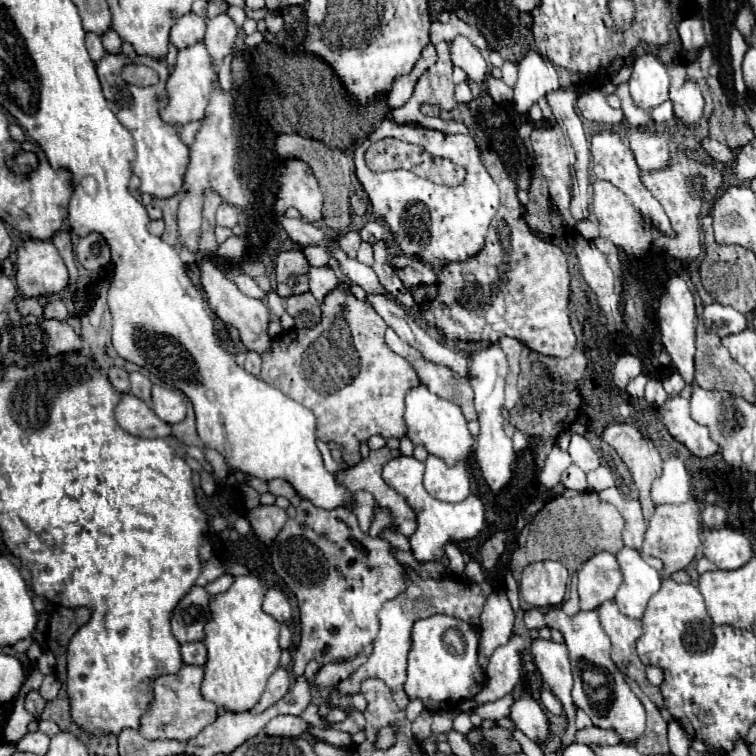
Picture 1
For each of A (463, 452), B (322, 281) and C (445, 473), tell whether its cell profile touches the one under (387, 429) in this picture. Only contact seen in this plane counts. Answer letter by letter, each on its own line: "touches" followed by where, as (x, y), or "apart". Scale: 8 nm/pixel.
A: touches (404, 408)
B: touches (328, 293)
C: apart

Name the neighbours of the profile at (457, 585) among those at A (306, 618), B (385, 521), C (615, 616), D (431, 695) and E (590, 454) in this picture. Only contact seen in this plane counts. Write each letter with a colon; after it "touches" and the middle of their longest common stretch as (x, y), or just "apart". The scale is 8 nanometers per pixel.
A: touches (387, 601)
B: apart
C: apart
D: touches (411, 642)
E: apart

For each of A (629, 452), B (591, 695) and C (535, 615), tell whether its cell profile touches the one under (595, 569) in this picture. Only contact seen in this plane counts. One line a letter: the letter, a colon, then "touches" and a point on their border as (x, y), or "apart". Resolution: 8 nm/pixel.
A: apart
B: touches (588, 610)
C: apart

